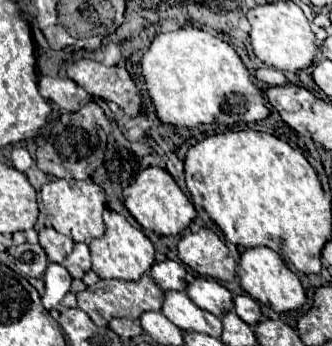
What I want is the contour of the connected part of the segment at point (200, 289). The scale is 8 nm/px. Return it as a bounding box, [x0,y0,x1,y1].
[186,278,234,318]

